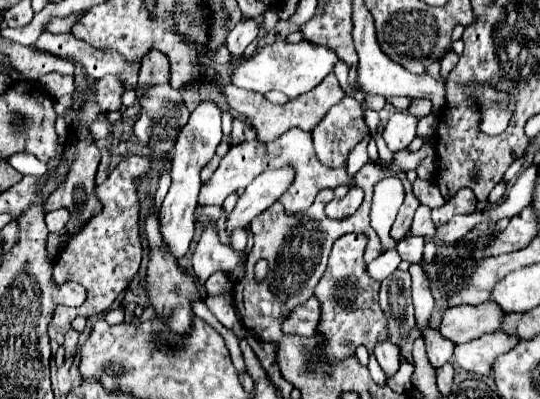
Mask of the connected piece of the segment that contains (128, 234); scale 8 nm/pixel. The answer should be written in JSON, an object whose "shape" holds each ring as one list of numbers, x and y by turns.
{"shape":[[134,155,121,161,105,182,96,186,94,194,102,204,102,211,96,213,96,217,92,217,86,225,80,227,80,231,76,231,70,237,70,241,54,261,54,267,58,267,56,269,58,273,54,273,54,281,56,283,76,281,84,285,86,301,80,307,58,305,52,319,54,325,68,327,78,315,86,319,102,315,104,311,110,309,114,299,130,285,130,281,138,273,140,261,142,261,142,241,138,233,140,207,138,207,134,177,144,175,148,169,150,169,148,159]]}

